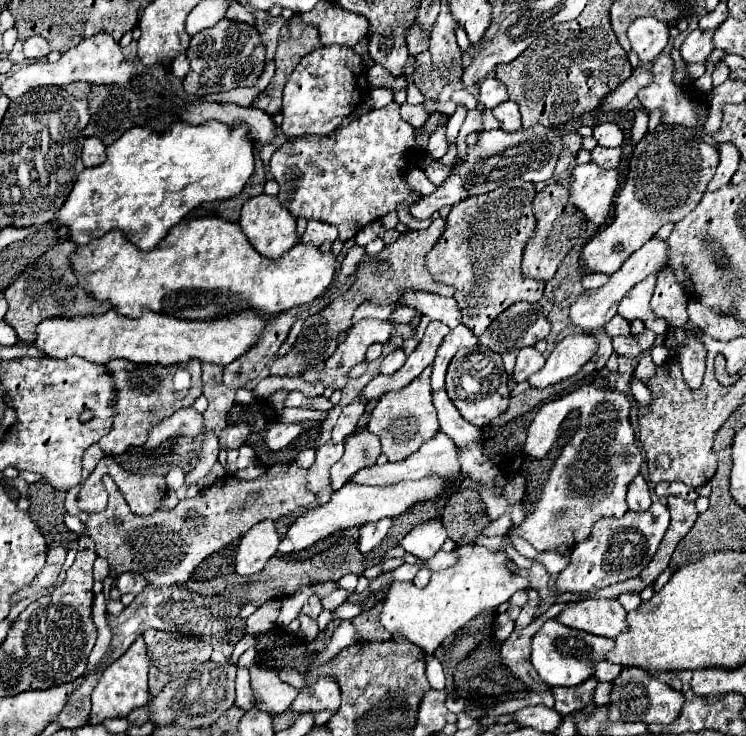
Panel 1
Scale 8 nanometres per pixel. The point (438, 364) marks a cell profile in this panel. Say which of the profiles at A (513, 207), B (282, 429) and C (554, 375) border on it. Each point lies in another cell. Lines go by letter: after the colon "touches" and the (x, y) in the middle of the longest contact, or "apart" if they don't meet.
A: touches (469, 329)
B: apart
C: apart

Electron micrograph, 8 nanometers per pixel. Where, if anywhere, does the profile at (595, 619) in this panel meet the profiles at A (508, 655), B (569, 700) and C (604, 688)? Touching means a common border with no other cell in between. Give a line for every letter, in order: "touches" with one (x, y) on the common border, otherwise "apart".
A: touches (561, 611)
B: apart
C: apart

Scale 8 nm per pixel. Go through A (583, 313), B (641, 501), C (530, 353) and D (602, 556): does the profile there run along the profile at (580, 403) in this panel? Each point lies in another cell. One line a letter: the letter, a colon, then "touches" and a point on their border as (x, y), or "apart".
A: apart
B: touches (627, 489)
C: apart
D: touches (595, 522)

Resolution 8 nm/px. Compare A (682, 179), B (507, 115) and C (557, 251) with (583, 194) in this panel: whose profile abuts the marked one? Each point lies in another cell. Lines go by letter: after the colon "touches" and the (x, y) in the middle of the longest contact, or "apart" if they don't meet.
A: touches (611, 206)
B: apart
C: touches (570, 201)

